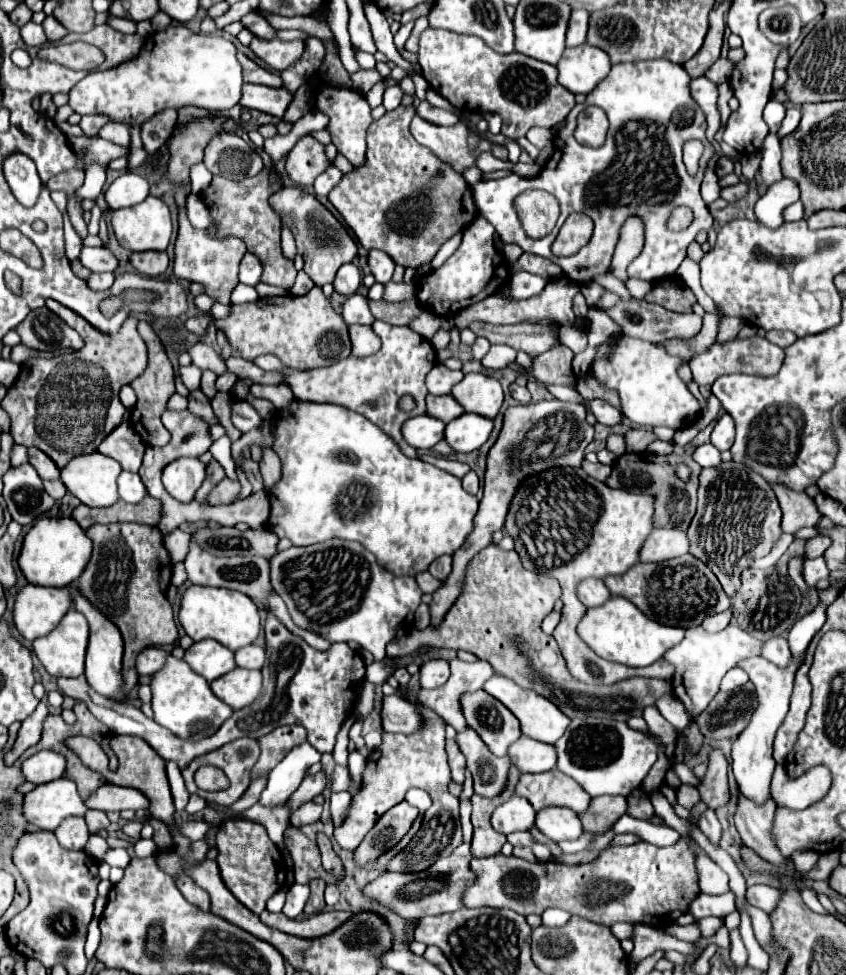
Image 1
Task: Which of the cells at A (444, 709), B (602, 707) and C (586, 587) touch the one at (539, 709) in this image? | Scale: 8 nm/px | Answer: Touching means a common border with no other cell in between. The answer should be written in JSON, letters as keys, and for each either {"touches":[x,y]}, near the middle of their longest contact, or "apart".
{"A":{"touches":[487,679]},"B":{"touches":[534,692]},"C":"apart"}

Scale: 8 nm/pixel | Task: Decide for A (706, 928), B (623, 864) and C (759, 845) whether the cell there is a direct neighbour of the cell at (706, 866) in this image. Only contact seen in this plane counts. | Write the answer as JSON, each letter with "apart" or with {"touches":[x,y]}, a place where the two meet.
{"A":"apart","B":{"touches":[697,871]},"C":"apart"}

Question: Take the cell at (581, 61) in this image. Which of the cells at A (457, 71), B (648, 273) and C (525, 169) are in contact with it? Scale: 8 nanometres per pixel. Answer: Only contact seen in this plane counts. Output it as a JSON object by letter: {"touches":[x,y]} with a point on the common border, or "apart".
{"A":{"touches":[561,83]},"B":{"touches":[601,81]},"C":"apart"}

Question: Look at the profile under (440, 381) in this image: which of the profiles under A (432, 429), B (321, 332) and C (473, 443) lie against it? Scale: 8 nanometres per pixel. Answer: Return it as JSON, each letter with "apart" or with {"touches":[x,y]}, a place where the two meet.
{"A":"apart","B":"apart","C":"apart"}

